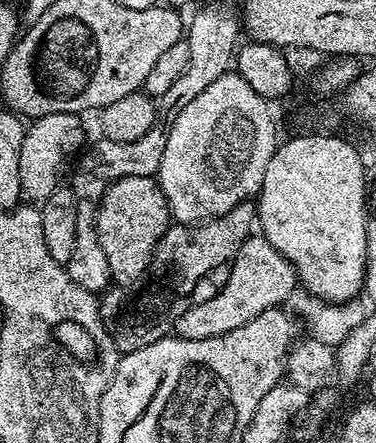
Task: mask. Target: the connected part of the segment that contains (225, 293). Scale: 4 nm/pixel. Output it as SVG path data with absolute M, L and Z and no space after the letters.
M264 236L251 237L245 241L243 248L239 248L220 290L179 316L176 337L207 340L223 336L223 332L231 332L231 328L243 328L247 320L255 320L255 316L263 312L284 307L288 296L298 286L297 273L292 264Z

